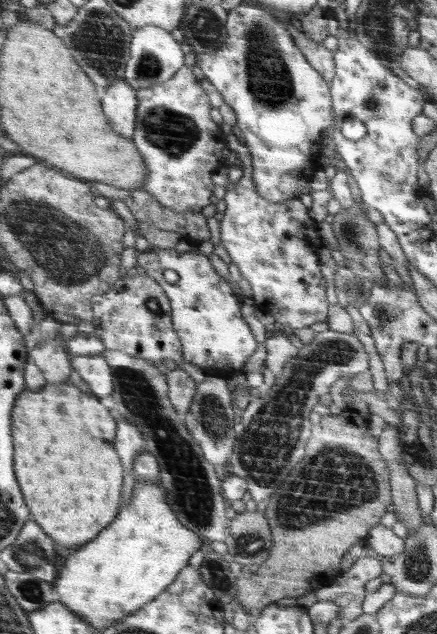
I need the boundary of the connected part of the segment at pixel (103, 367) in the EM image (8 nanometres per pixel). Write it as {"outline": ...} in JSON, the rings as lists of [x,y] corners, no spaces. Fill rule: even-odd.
{"outline":[[[103,354],[74,357],[73,366],[91,384],[97,397],[110,396],[114,392],[114,373]]]}

